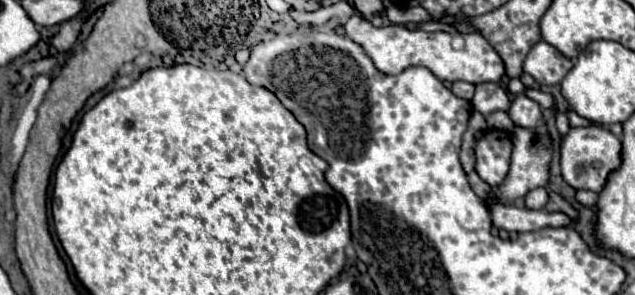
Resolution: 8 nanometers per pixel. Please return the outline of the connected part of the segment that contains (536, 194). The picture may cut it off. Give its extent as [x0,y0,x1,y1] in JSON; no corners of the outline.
[525,188,549,210]

